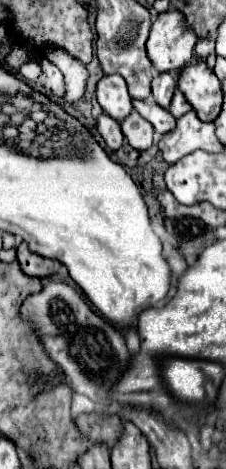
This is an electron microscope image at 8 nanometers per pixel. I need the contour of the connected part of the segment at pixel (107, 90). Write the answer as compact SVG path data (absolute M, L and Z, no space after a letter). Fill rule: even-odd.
M104 75L96 85L96 97L104 113L112 119L126 119L132 111L132 99L126 89L126 81L120 75Z

